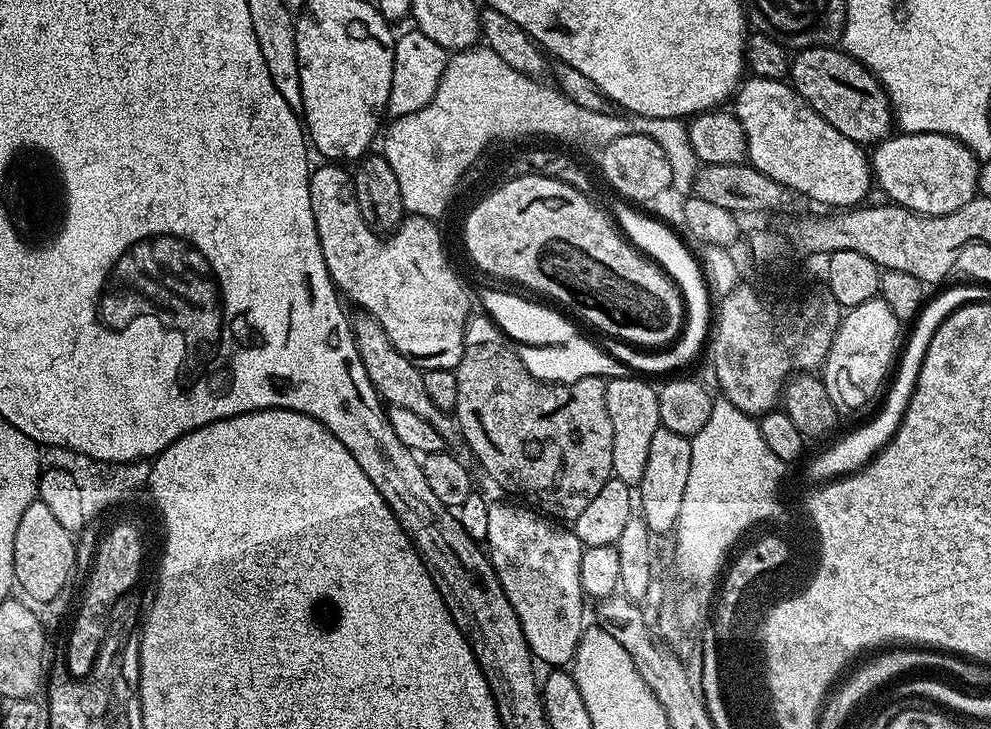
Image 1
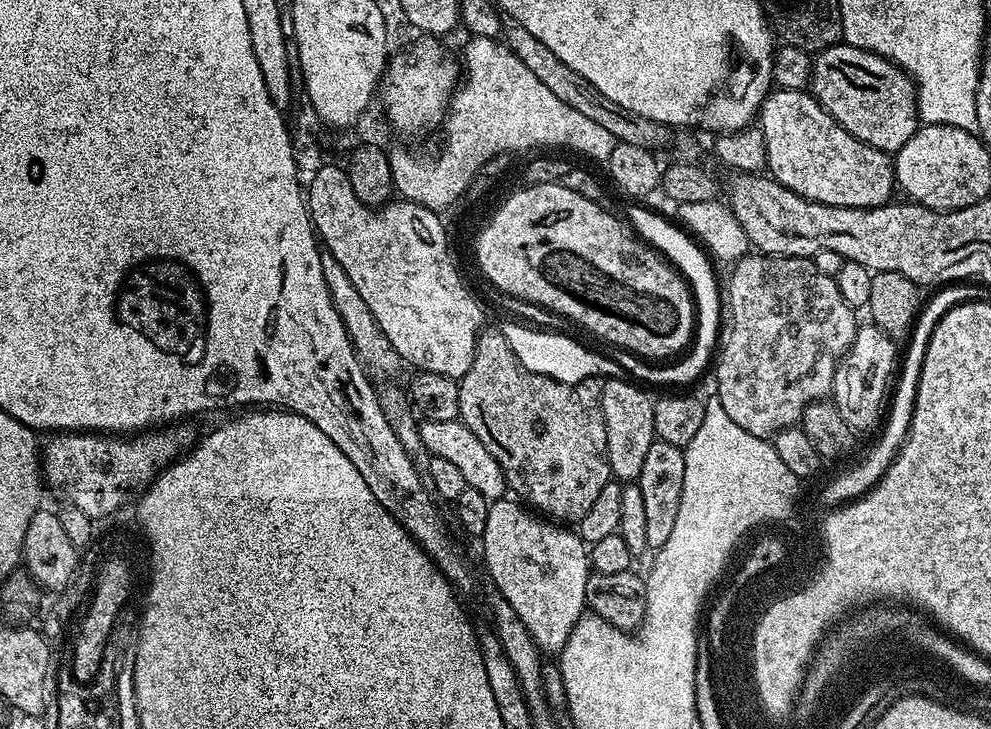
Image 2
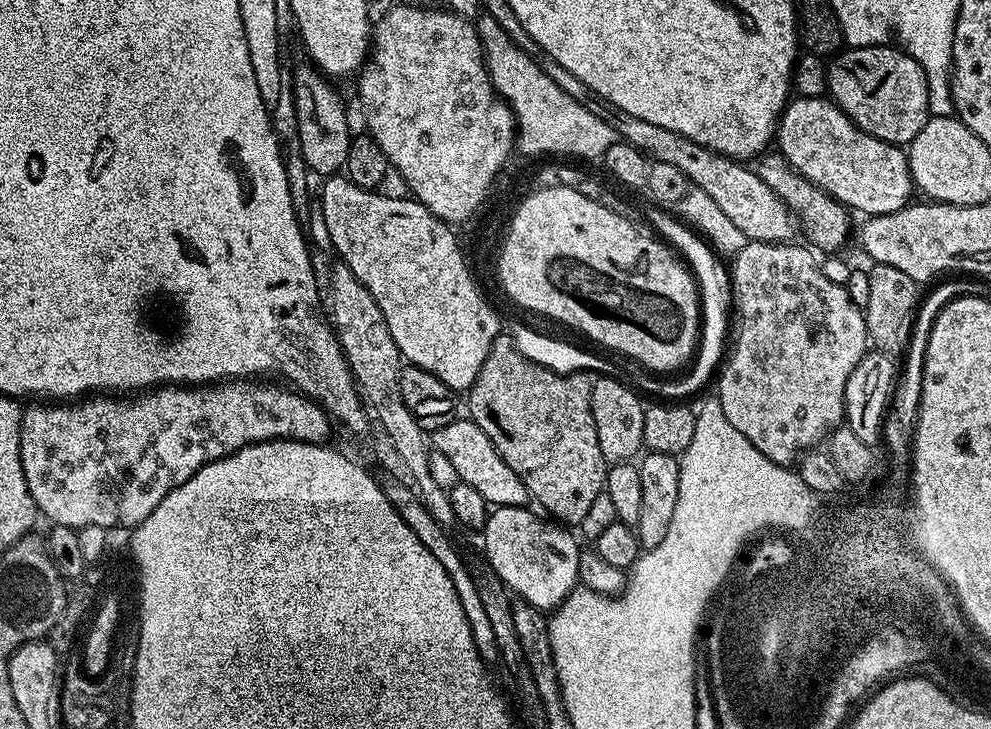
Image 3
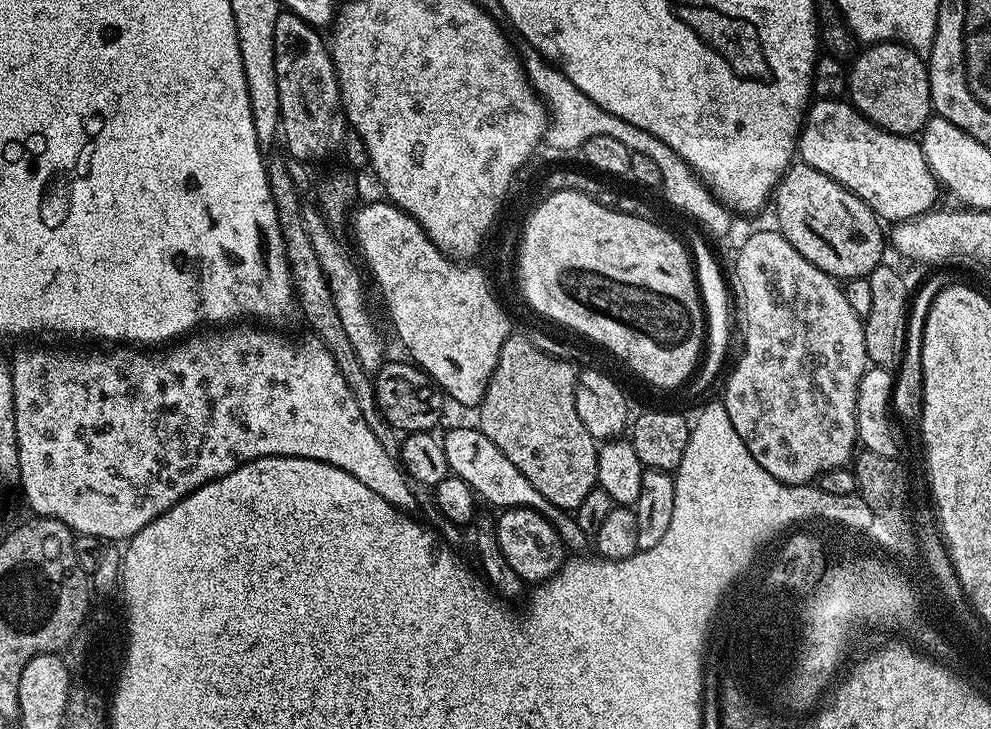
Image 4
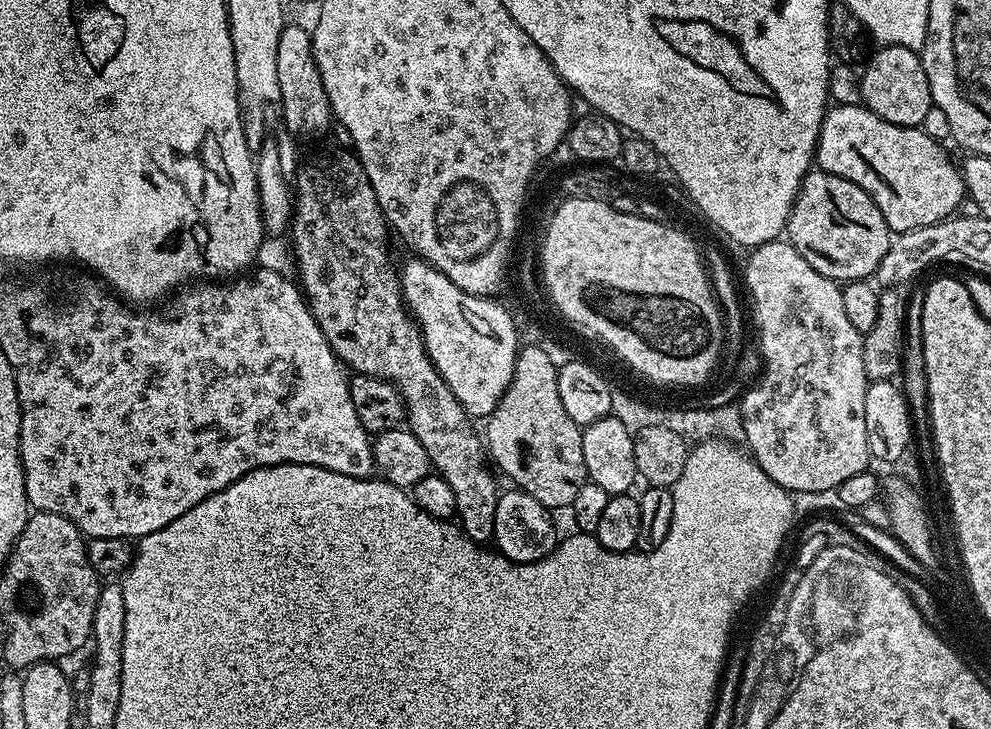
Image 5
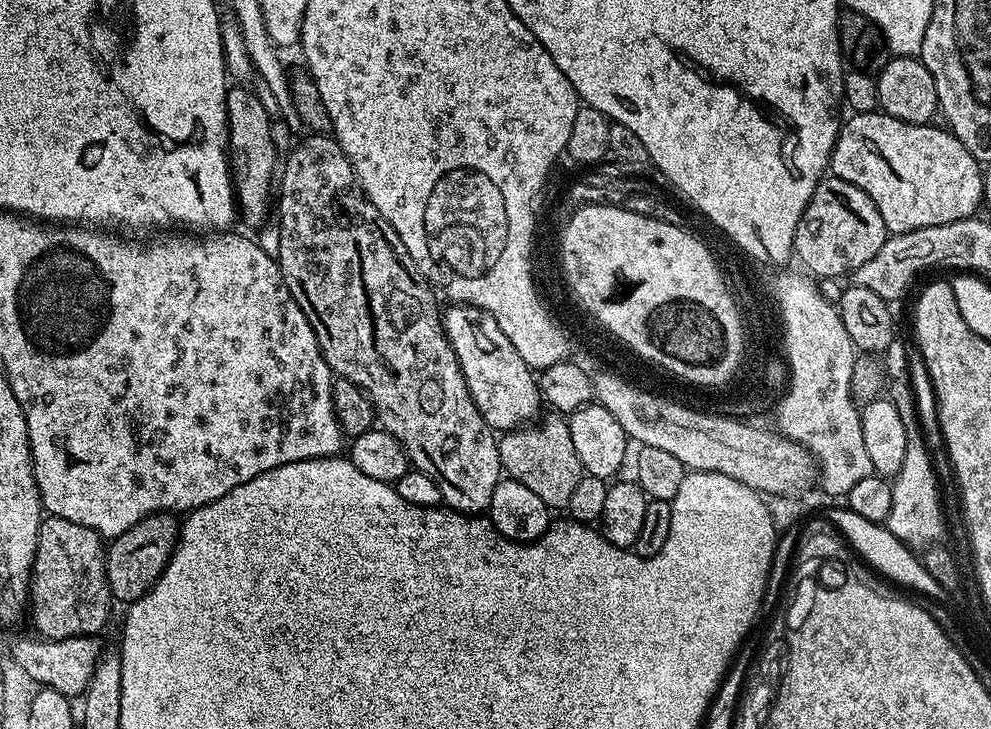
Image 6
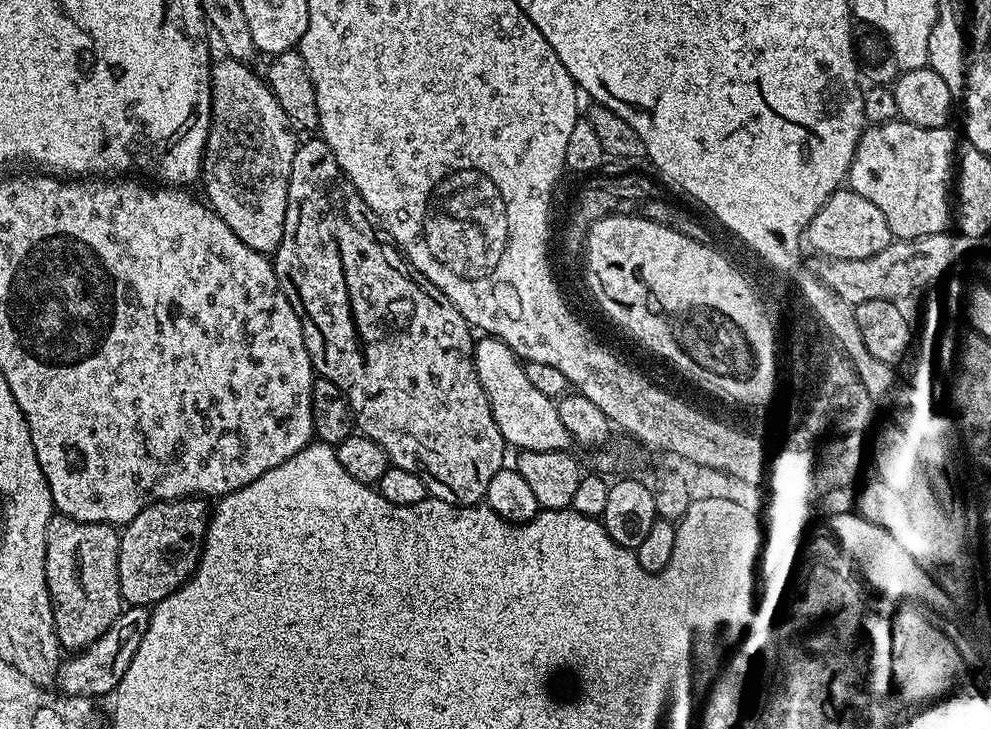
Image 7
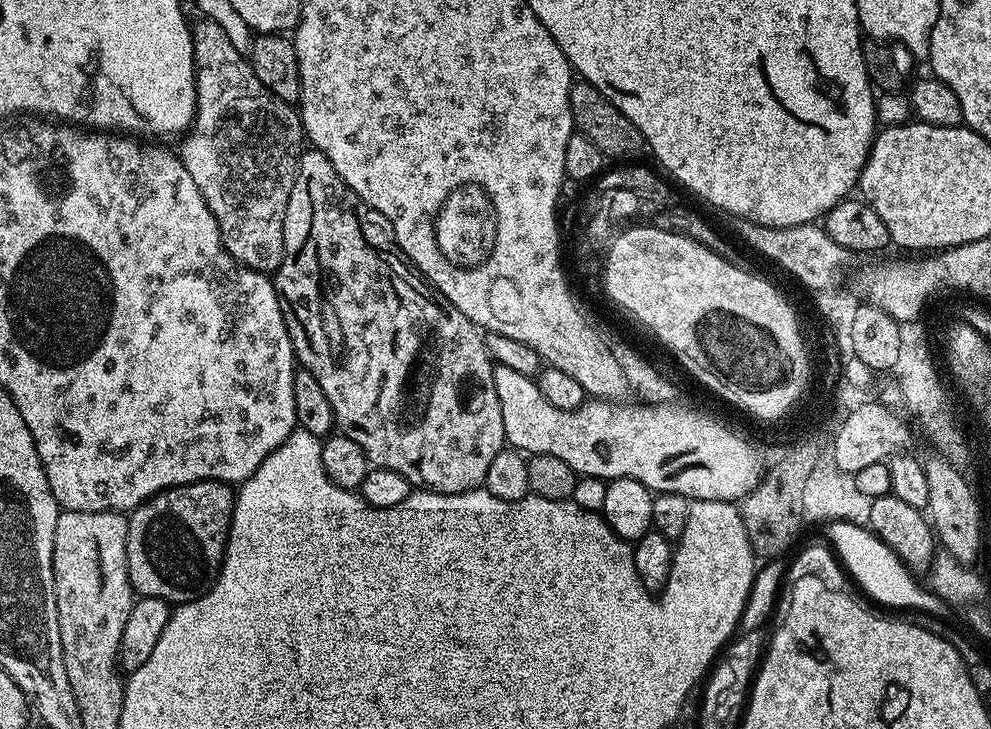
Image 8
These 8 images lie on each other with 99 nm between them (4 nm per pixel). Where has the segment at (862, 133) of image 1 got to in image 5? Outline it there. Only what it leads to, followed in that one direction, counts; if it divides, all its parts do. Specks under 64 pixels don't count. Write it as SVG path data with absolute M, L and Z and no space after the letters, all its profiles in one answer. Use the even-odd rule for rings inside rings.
M893 44L875 50L877 52L873 51L867 57L860 72L860 99L864 107L878 114L878 118L886 118L886 122L894 122L903 128L923 125L923 120L927 118L928 111L933 111L934 105L930 82L926 78L919 52Z

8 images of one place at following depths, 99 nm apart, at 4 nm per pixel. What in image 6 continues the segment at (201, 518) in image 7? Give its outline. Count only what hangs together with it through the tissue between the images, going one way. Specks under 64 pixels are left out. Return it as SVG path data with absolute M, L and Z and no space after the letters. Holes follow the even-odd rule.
M157 512L115 537L107 545L104 554L108 589L112 592L113 601L131 602L147 594L168 565L179 535L180 524L177 517L166 512Z

